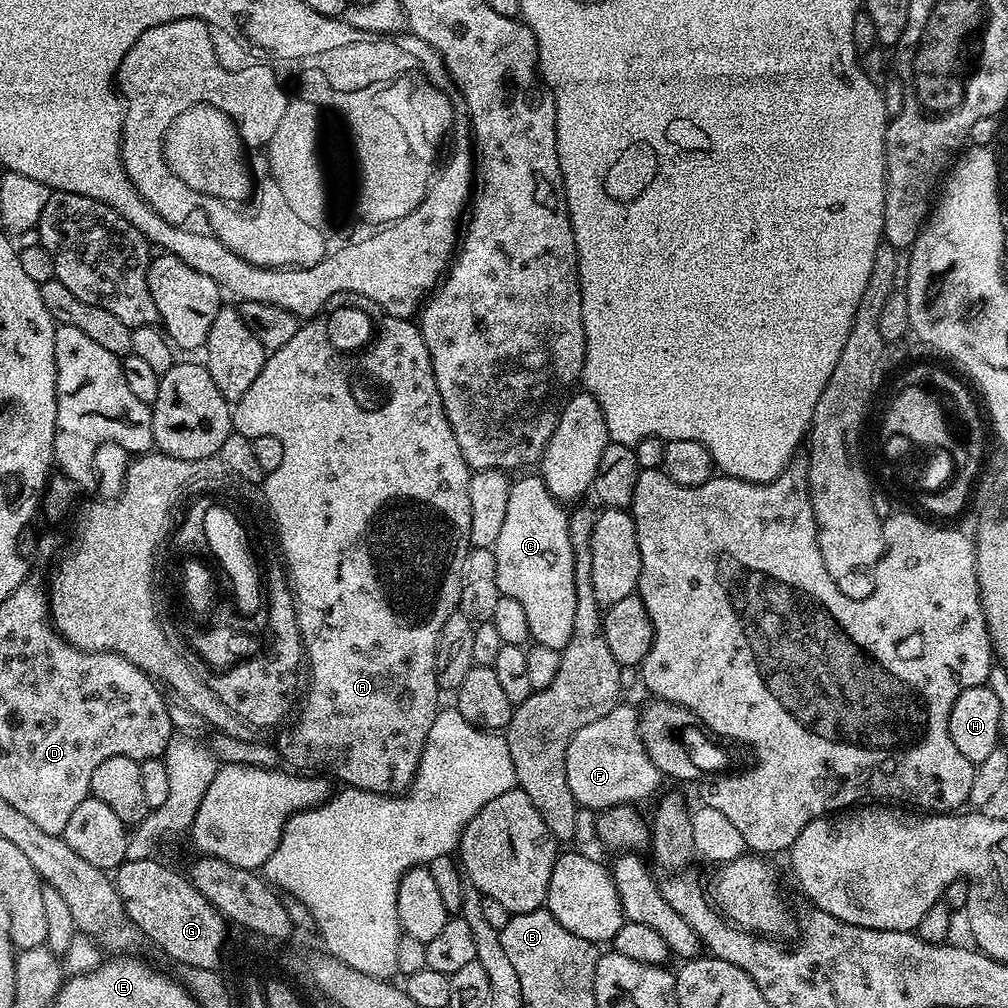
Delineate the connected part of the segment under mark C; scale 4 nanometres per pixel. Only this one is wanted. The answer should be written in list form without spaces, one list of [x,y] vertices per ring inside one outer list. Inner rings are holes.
[[[524,474],[521,480],[512,480],[510,490],[510,502],[506,505],[506,518],[502,521],[502,531],[498,533],[498,542],[495,546],[495,556],[497,562],[497,589],[501,596],[515,598],[526,610],[526,619],[530,621],[530,637],[535,643],[551,648],[564,648],[566,642],[570,642],[570,634],[574,630],[574,554],[570,550],[570,534],[568,533],[568,512],[565,505],[550,494],[550,490],[544,485],[543,480],[536,474]]]

